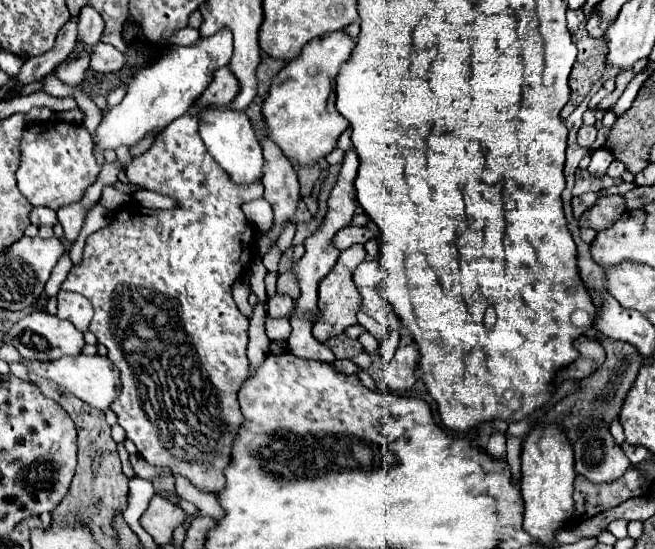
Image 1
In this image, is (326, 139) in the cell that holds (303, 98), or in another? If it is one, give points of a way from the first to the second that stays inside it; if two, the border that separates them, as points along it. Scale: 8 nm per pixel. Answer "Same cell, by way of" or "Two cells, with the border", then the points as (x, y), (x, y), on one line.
Same cell, by way of (314, 121)

